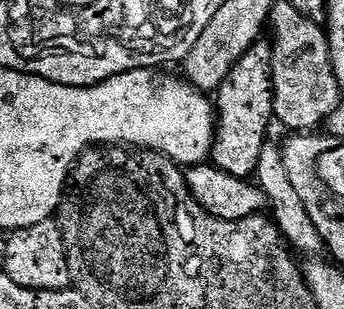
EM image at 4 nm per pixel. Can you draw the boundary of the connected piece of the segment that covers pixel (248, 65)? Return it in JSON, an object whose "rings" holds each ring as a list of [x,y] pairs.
{"rings":[[[261,37],[226,73],[226,81],[214,92],[216,133],[212,140],[210,162],[230,177],[252,179],[258,169],[258,157],[269,142],[268,126],[274,123],[274,93],[272,92],[272,45]]]}

